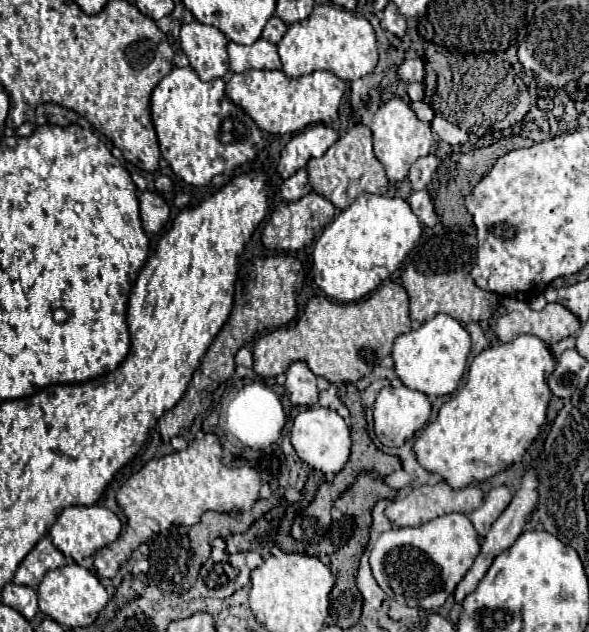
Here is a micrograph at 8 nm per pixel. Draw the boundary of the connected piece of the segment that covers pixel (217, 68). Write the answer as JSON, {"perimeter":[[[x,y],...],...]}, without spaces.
{"perimeter":[[[197,20],[183,24],[181,28],[181,48],[187,54],[191,68],[205,82],[223,78],[225,72],[229,72],[227,42],[229,40],[221,30]]]}

